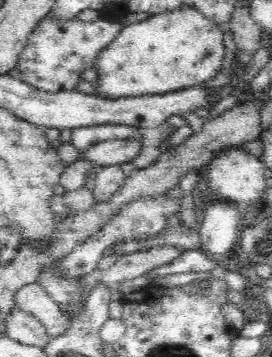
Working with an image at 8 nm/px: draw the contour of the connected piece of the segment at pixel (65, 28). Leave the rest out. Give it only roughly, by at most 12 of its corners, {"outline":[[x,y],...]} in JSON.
{"outline":[[114,17],[42,19],[20,80],[74,91],[122,32]]}

